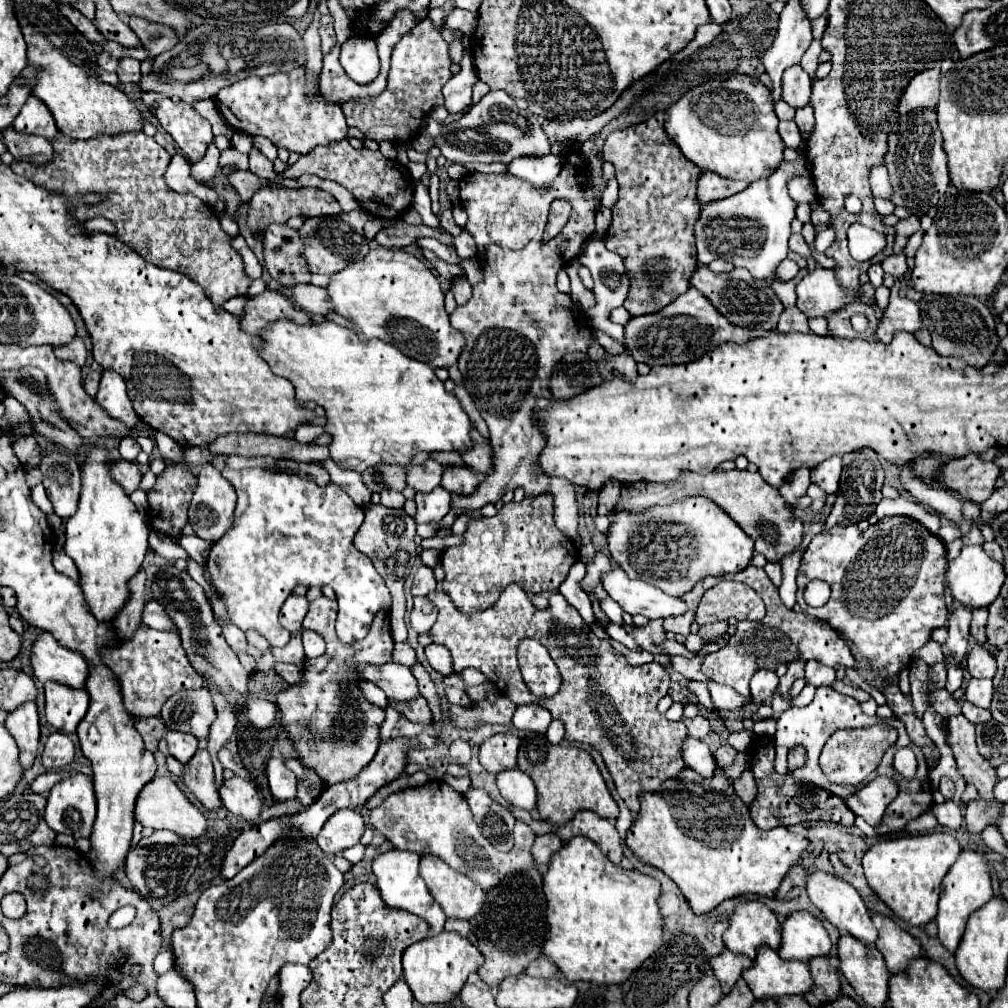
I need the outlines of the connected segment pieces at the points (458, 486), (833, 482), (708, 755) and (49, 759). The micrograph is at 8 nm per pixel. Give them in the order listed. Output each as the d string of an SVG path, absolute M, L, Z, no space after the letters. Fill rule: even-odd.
M444 466L442 486L454 494L472 494L478 488L476 474L468 466Z
M832 456L832 458L820 462L810 472L810 482L818 484L826 494L834 494L838 490L840 472L842 472L842 458L840 456Z
M692 736L684 738L682 742L682 758L688 768L696 770L704 778L710 778L716 770L716 762L710 748L702 740L696 740Z
M62 732L50 734L42 752L42 764L48 770L54 770L54 768L68 766L72 758L74 758L74 742Z

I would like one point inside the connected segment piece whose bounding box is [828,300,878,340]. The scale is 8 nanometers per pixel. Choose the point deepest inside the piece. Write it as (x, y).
(839, 325)

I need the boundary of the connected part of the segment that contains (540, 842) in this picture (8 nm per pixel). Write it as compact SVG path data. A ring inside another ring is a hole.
M544 834L536 836L532 846L532 858L536 858L538 866L546 866L556 850L562 848L562 840L556 834Z

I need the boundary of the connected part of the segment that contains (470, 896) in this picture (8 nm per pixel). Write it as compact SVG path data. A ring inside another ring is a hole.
M420 856L420 876L448 918L468 920L480 912L484 902L480 884L456 872L438 856Z

